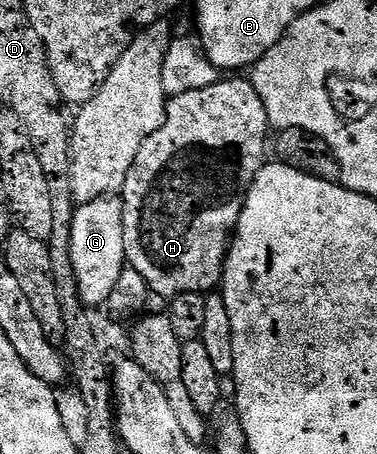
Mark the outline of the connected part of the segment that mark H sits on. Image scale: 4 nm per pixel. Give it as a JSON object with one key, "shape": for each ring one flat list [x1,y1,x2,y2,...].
{"shape":[[219,79,212,87,204,87,200,91,188,91,188,95,176,95,169,98,166,103,166,118,152,136,140,147,140,155,136,155,136,163,128,171,128,179,120,190,122,198,122,210,124,211,124,251,129,268,140,271,148,283,151,294,158,293,163,299,169,299,185,293,209,294,217,290,222,284,222,269,226,266,226,254,230,248,230,242,234,236,234,230,238,227,238,220,242,214,242,208,246,202,248,191,254,182,254,176,267,164,266,149,268,153,268,141,266,136,272,133,272,126,268,119,268,111,264,111,264,103,260,103,260,95,256,95,256,87,249,79,242,81,226,81]]}

